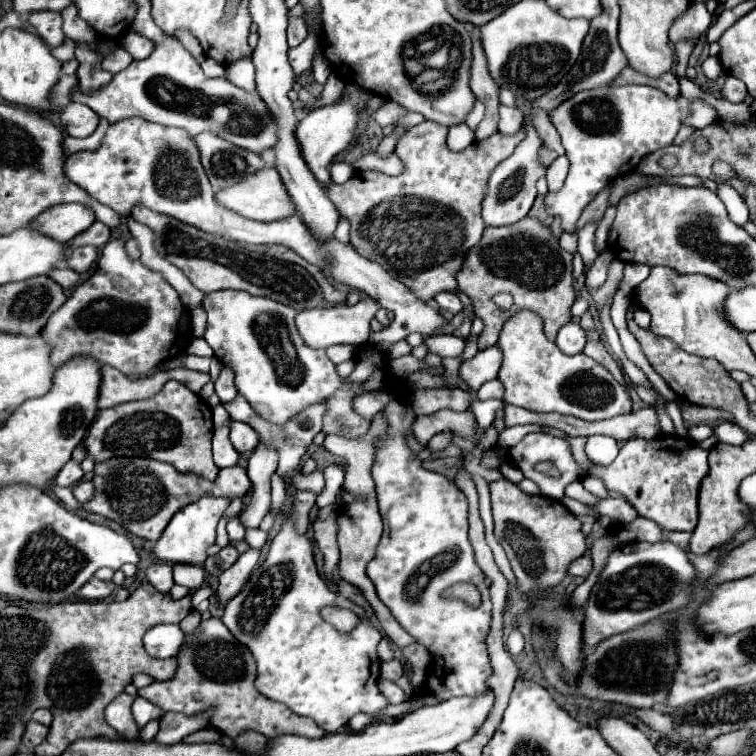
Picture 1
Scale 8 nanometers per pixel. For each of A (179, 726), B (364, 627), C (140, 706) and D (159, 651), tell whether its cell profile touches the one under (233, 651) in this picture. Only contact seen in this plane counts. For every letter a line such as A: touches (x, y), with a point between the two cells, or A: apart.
A: touches (191, 716)
B: touches (255, 677)
C: touches (153, 703)
D: touches (181, 645)

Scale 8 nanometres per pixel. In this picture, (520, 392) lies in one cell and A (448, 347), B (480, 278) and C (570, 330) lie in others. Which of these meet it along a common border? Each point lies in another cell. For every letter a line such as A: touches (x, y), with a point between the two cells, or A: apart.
A: apart
B: touches (536, 315)
C: touches (565, 353)

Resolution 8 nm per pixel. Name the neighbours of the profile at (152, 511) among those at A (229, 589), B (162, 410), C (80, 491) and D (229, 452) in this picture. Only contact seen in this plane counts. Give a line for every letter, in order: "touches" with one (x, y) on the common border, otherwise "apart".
A: apart
B: touches (163, 462)
C: touches (94, 493)
D: touches (228, 466)

